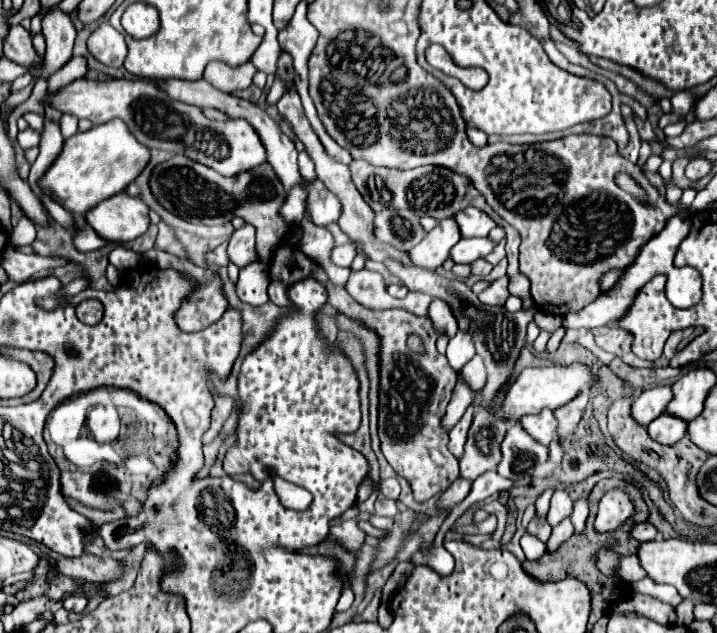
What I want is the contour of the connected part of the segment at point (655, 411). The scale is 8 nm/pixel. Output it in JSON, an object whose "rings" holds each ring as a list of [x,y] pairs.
{"rings":[[[670,384],[644,390],[636,398],[636,404],[632,404],[632,416],[636,416],[638,424],[648,426],[654,418],[658,418],[666,410],[666,406],[668,406],[670,400],[672,400],[672,388],[670,388]]]}

